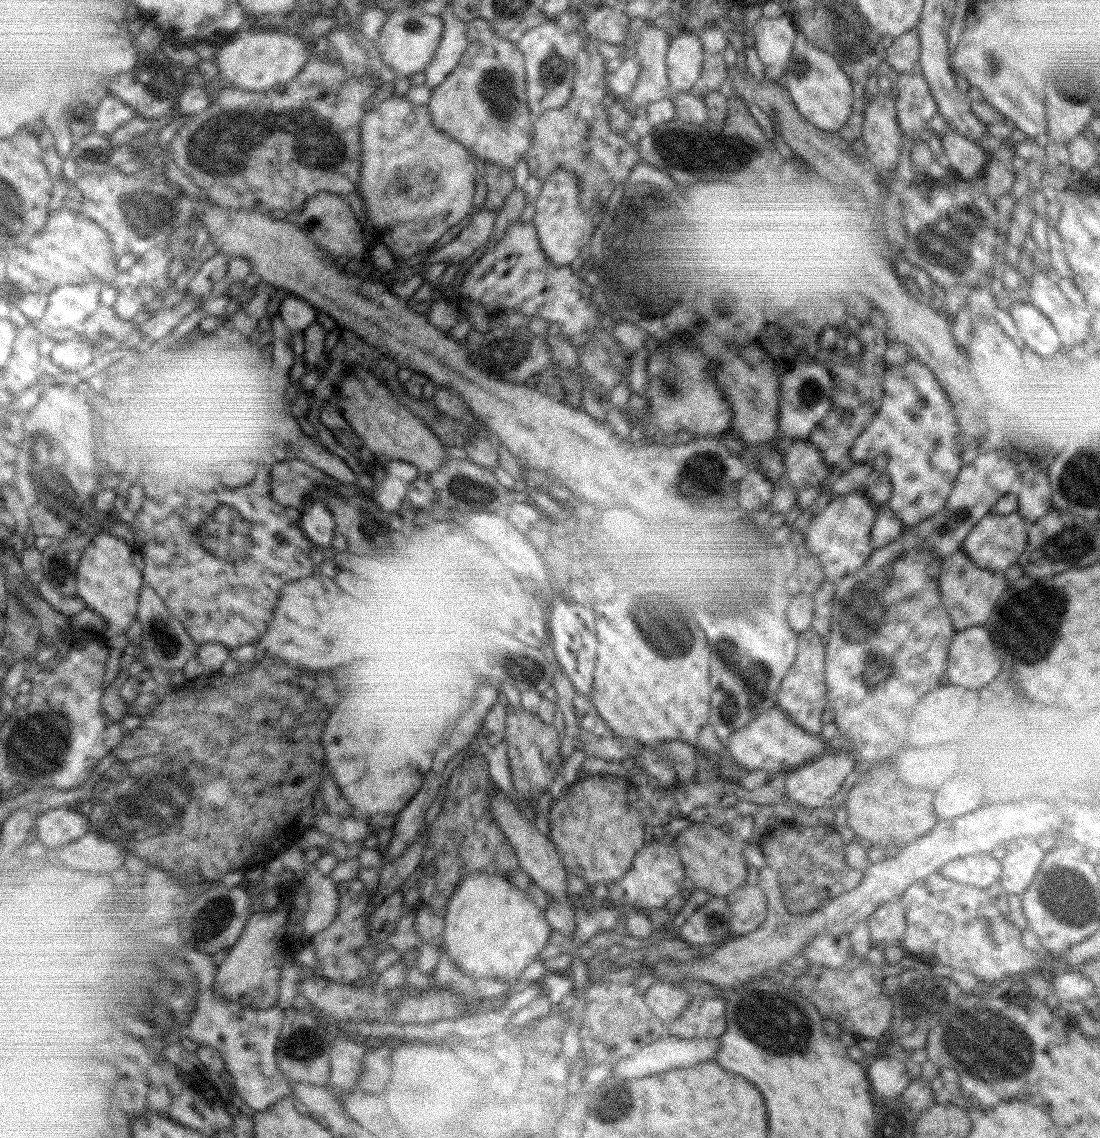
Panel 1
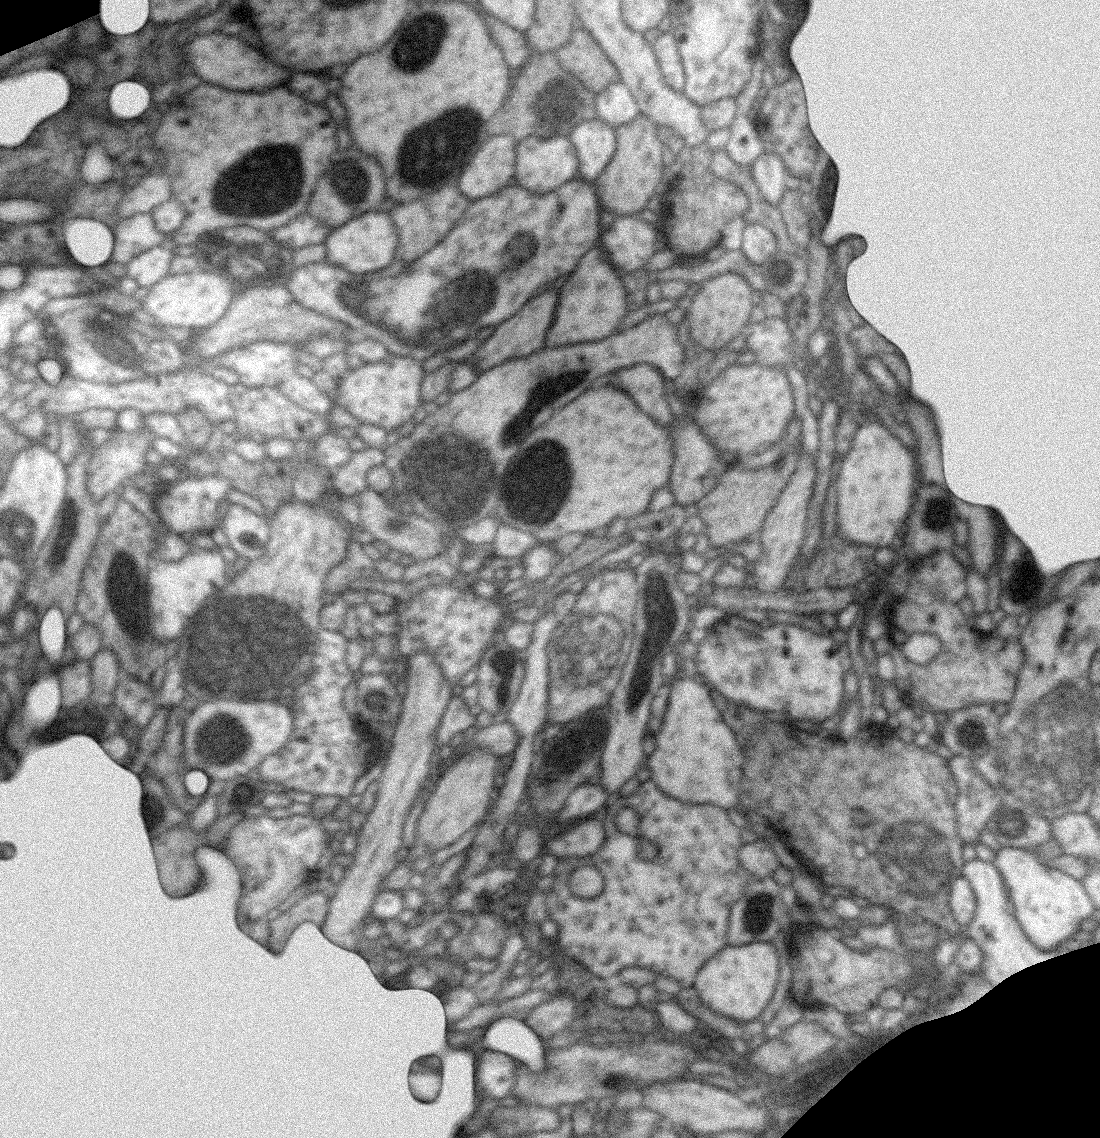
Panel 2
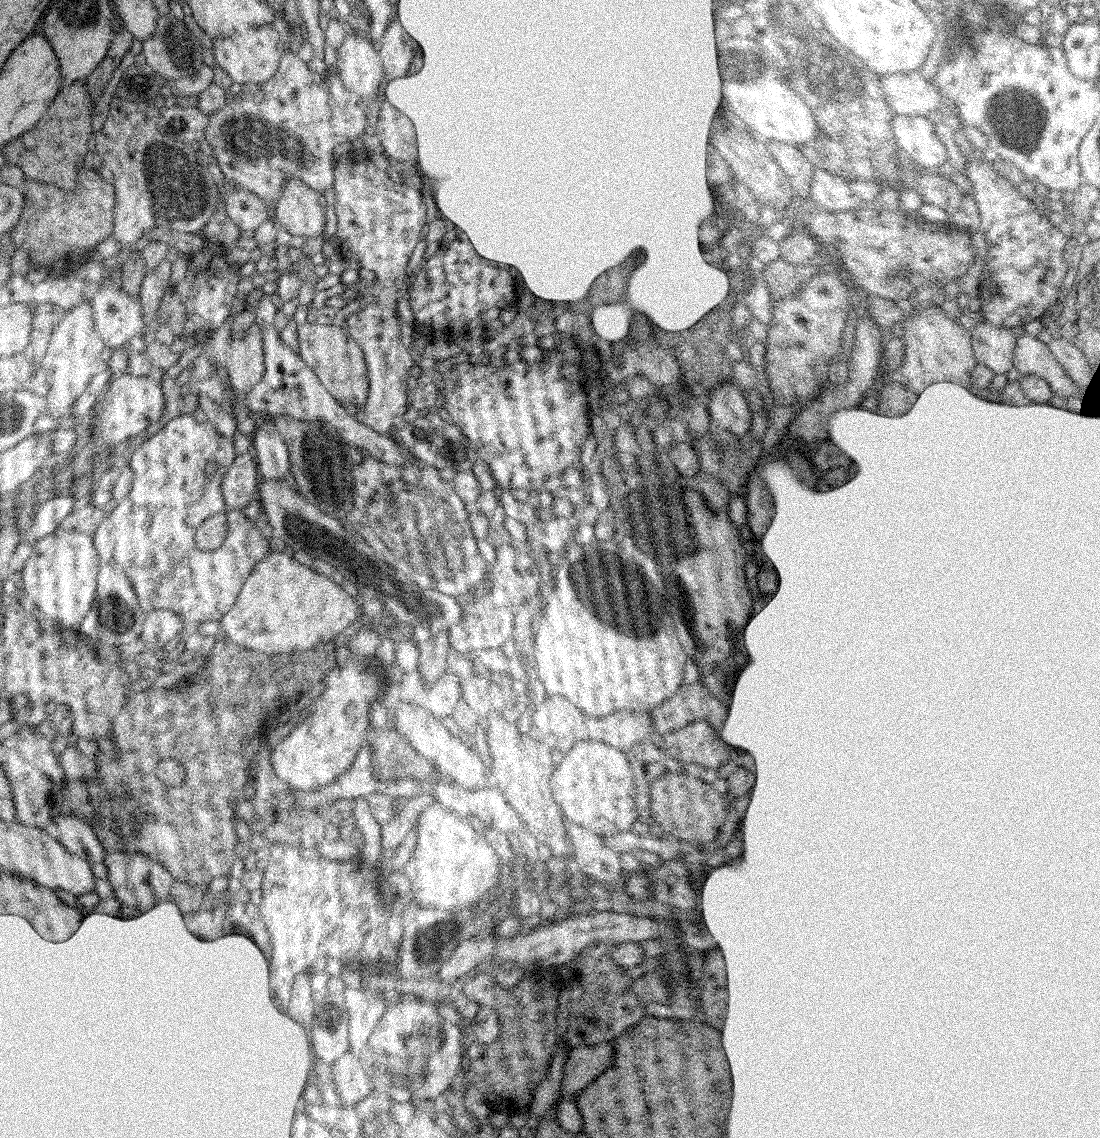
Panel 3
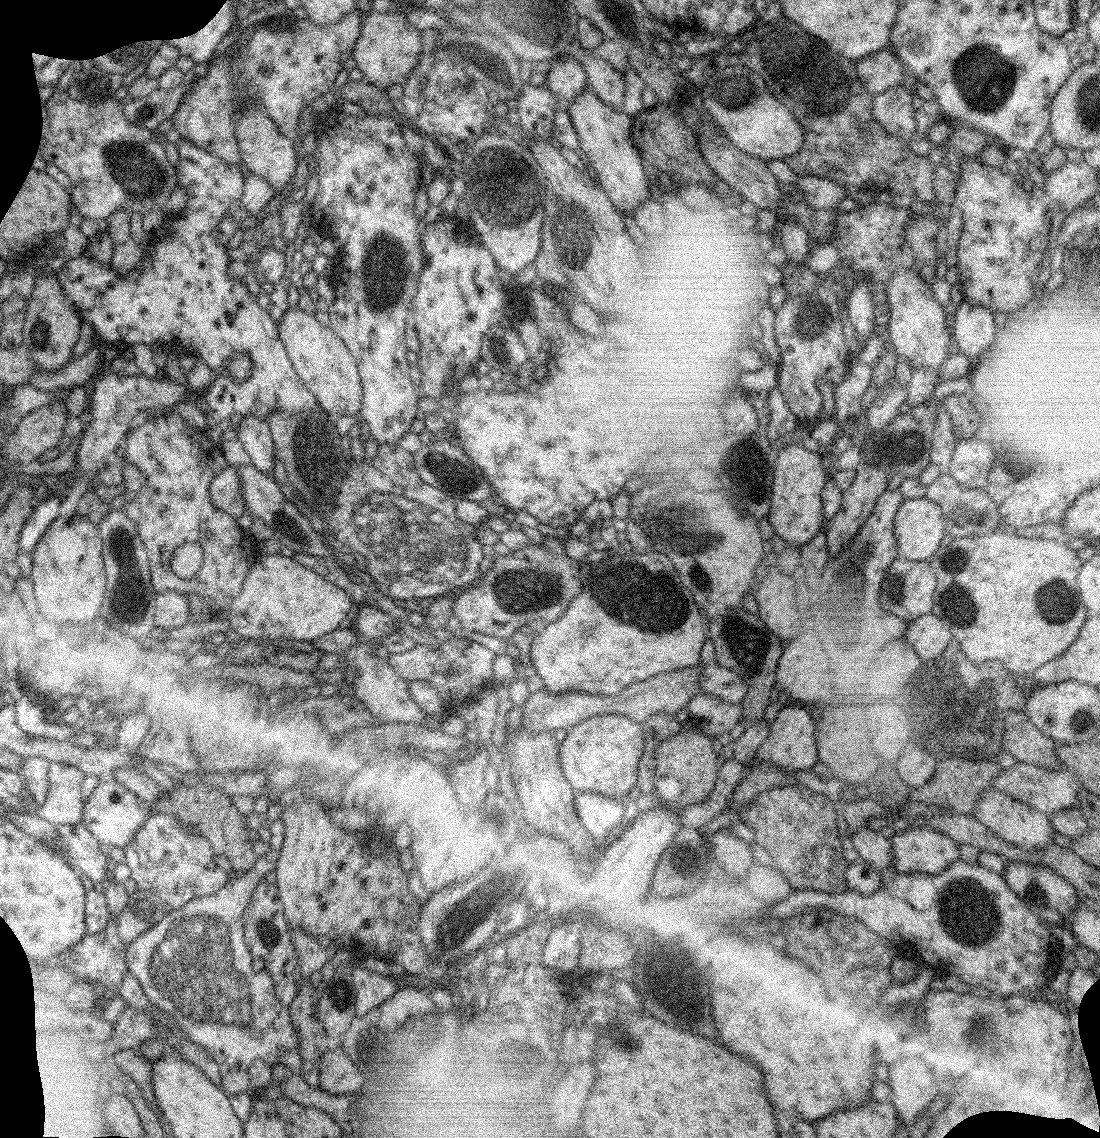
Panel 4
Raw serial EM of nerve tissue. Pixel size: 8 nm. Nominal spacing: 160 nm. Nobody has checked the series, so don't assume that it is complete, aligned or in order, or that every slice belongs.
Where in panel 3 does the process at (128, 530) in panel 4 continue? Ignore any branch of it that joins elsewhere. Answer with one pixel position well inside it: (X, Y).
(113, 616)

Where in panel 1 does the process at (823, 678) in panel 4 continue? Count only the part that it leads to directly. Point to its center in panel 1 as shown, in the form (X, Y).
(769, 741)

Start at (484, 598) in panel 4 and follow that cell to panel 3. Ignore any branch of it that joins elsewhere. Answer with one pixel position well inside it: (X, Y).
(516, 574)

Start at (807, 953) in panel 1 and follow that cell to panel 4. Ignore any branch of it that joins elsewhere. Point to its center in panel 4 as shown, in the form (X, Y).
(767, 885)

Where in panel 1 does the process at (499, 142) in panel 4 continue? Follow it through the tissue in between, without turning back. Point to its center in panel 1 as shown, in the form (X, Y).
(566, 231)

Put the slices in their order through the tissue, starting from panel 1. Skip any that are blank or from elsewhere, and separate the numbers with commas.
1, 2, 3, 4

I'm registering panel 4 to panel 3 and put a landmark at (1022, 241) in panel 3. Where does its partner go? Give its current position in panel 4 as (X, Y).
(999, 218)

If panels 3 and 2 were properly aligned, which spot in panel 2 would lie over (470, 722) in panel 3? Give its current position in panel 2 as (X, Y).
(746, 547)

